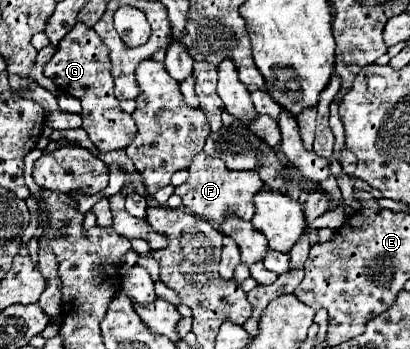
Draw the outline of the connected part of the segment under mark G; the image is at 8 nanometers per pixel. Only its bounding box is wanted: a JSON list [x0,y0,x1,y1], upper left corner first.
[44,24,136,152]

